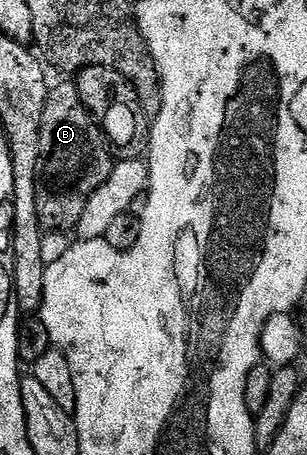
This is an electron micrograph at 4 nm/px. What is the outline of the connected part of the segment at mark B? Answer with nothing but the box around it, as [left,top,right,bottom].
[37,83,115,230]

